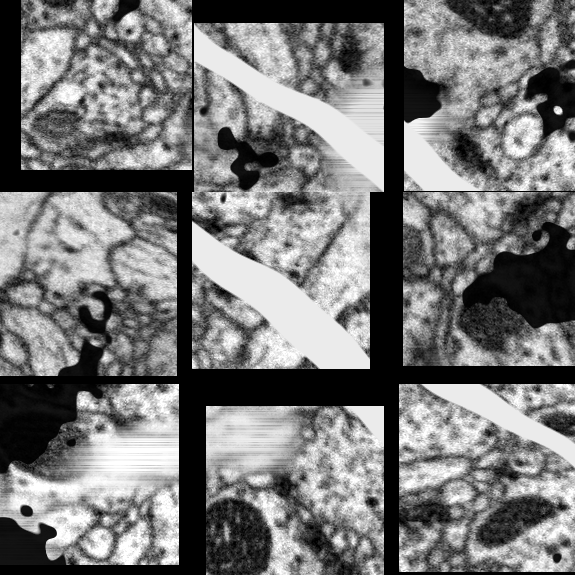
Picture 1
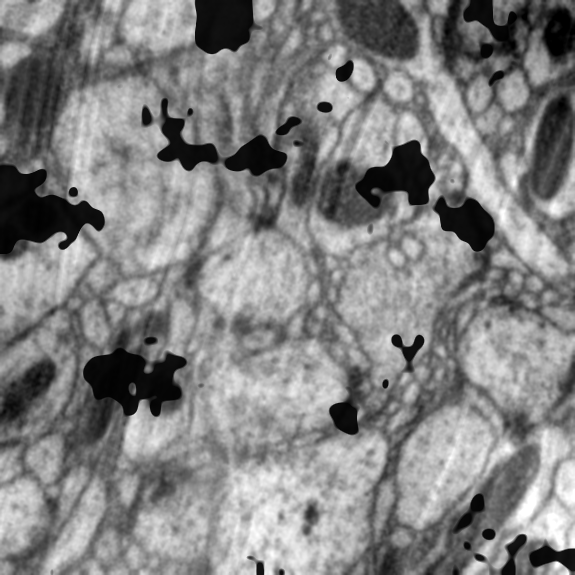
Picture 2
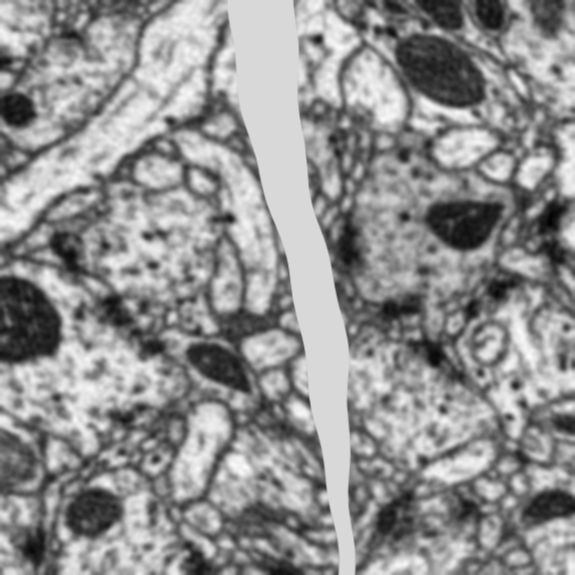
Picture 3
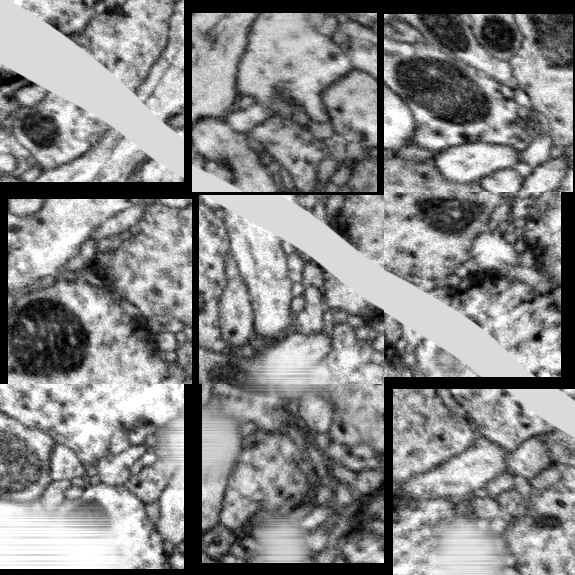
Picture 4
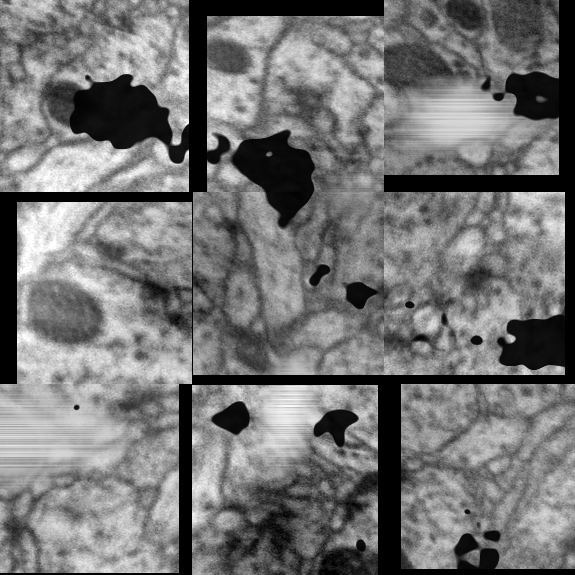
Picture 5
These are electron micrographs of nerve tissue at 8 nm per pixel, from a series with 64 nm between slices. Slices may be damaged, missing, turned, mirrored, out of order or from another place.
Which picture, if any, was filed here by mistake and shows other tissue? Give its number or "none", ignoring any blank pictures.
2

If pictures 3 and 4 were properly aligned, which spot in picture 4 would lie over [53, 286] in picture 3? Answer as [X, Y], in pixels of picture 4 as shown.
[87, 308]

